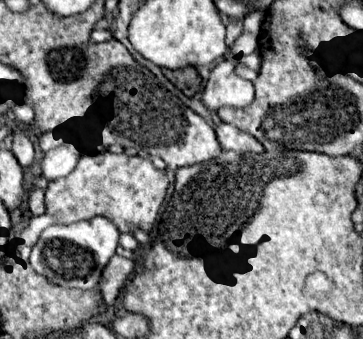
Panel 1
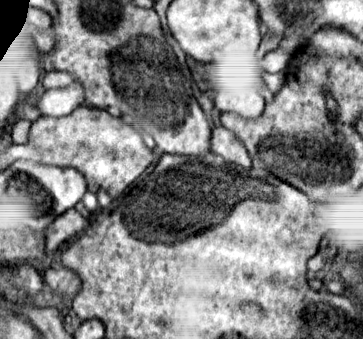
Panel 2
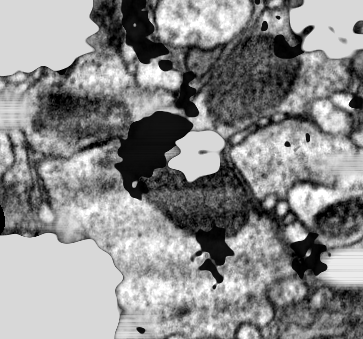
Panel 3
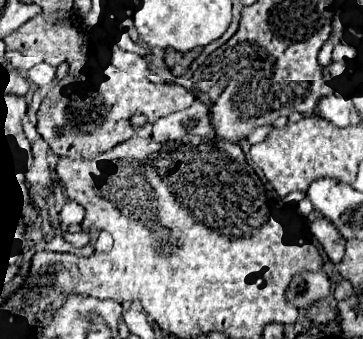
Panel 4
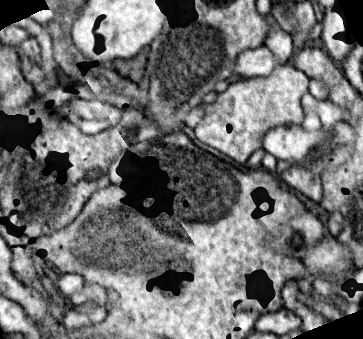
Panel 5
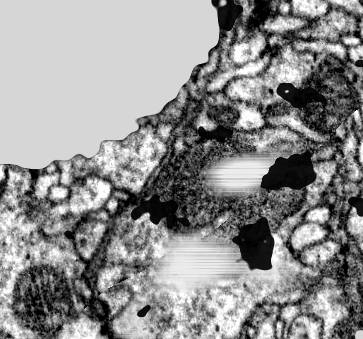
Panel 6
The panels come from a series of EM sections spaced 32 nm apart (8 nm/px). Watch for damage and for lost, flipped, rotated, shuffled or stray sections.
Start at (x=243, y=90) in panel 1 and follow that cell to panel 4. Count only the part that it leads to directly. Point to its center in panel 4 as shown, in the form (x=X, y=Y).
(x=134, y=66)

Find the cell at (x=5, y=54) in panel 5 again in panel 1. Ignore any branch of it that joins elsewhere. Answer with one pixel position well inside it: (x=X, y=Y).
(x=304, y=100)

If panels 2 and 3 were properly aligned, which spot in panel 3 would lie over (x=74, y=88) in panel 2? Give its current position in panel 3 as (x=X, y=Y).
(x=323, y=103)

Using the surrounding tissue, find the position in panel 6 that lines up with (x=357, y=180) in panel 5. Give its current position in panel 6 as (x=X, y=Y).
(x=43, y=263)

